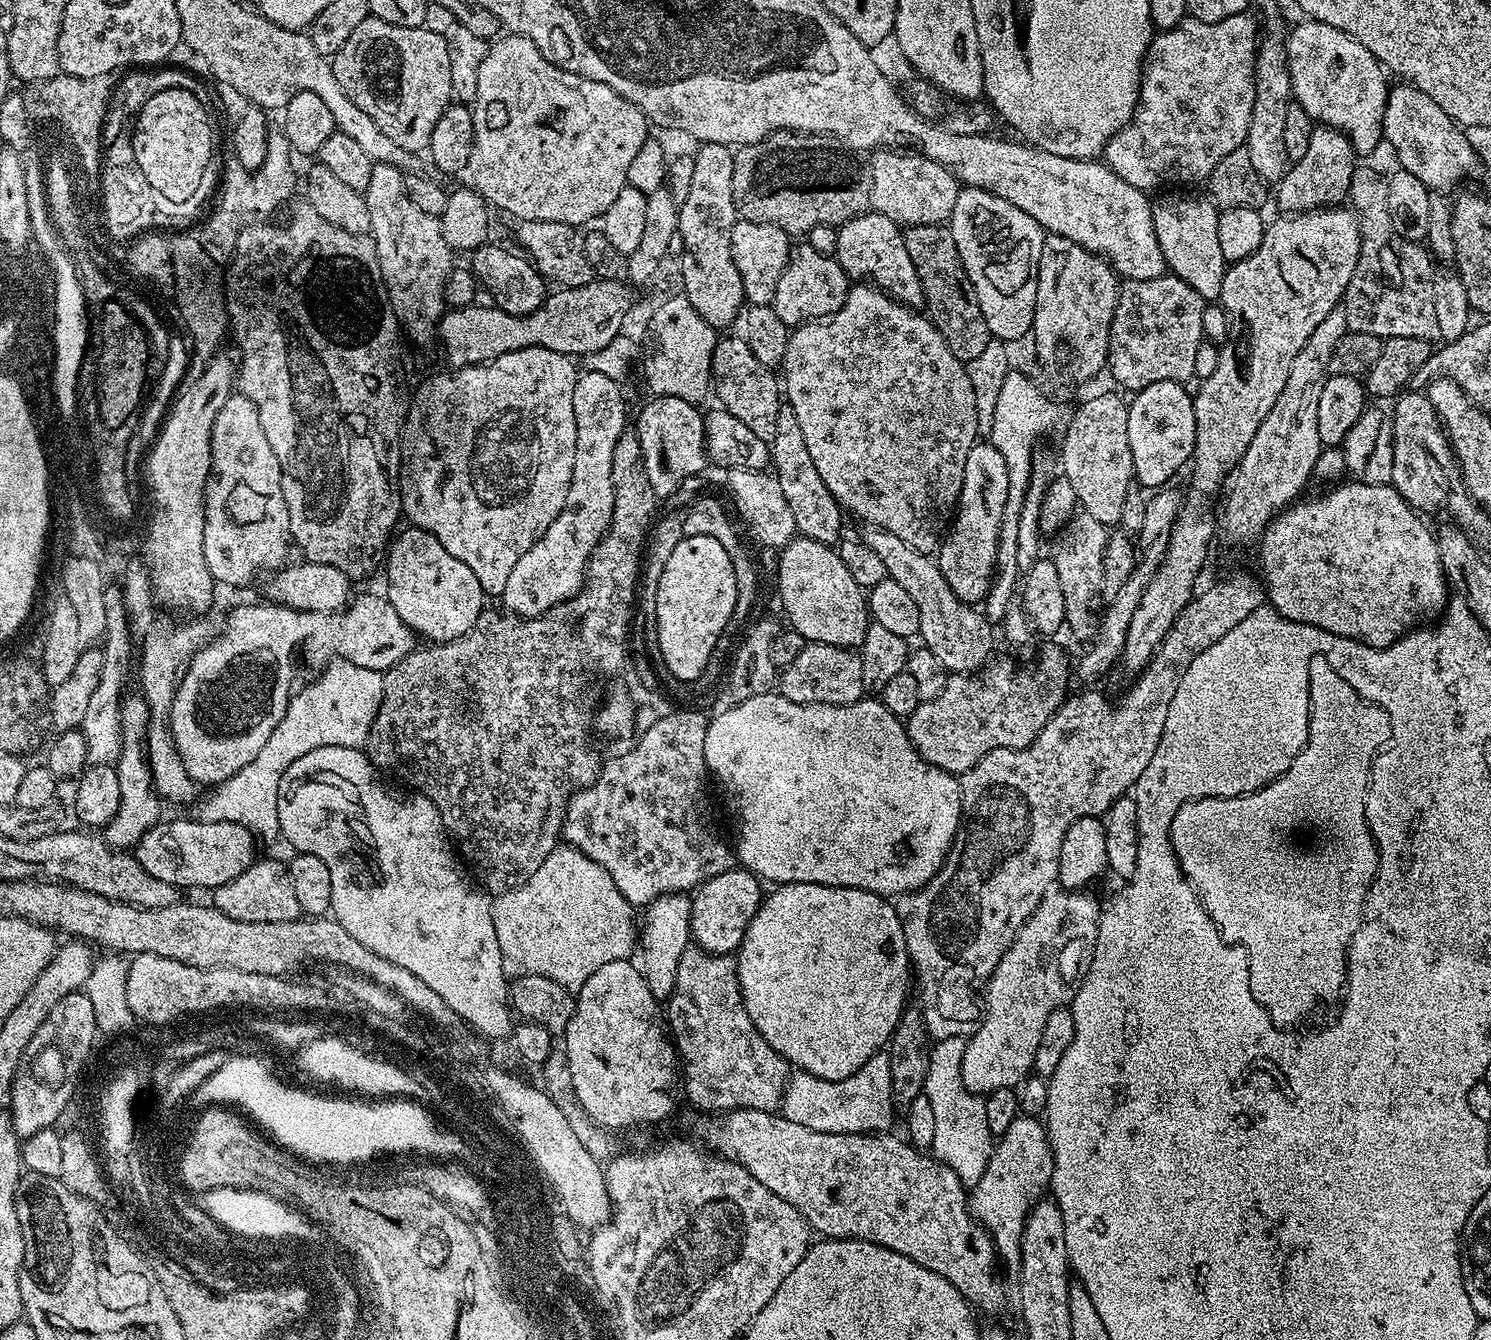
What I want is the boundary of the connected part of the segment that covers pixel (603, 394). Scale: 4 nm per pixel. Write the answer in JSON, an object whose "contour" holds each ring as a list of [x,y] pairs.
{"contour":[[[581,371],[576,377],[574,386],[574,418],[576,419],[576,449],[574,450],[574,474],[570,482],[570,494],[566,494],[566,506],[562,506],[562,514],[550,522],[550,530],[518,558],[510,579],[506,582],[506,590],[502,597],[503,607],[514,616],[531,618],[549,612],[556,604],[563,604],[578,595],[584,586],[584,577],[588,571],[588,560],[592,552],[600,545],[600,541],[614,524],[614,446],[618,438],[626,430],[630,420],[630,412],[624,409],[624,392],[614,378],[592,371]]]}

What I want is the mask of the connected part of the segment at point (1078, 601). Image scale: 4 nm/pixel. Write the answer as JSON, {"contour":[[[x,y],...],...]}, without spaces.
{"contour":[[[1083,509],[1075,511],[1070,521],[1068,521],[1063,534],[1061,535],[1061,542],[1055,553],[1052,554],[1052,559],[1055,562],[1055,570],[1058,571],[1058,580],[1061,583],[1061,591],[1063,598],[1064,608],[1064,622],[1067,631],[1072,631],[1074,635],[1084,642],[1091,641],[1096,635],[1098,627],[1098,608],[1096,608],[1092,602],[1094,596],[1094,586],[1101,584],[1103,579],[1104,569],[1104,552],[1106,548],[1106,542],[1108,541],[1110,532],[1107,525],[1098,522],[1096,518],[1091,517]]]}

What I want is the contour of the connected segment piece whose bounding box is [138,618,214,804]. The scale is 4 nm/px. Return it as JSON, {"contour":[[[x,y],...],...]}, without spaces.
{"contour":[[[196,618],[193,624],[184,624],[181,628],[159,628],[152,630],[142,640],[144,653],[139,653],[140,672],[144,675],[144,700],[148,703],[148,712],[152,721],[148,724],[148,756],[146,763],[152,769],[152,786],[156,795],[165,801],[173,800],[176,804],[184,804],[187,800],[197,799],[198,785],[191,780],[184,769],[184,761],[176,752],[168,730],[168,712],[172,709],[172,699],[176,693],[176,686],[180,683],[188,663],[196,657],[196,653],[212,639],[214,628]]]}

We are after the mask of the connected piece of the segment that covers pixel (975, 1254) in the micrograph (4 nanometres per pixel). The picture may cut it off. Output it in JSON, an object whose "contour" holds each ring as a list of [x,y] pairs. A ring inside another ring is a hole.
{"contour":[[[734,1108],[731,1112],[723,1114],[700,1114],[697,1117],[697,1120],[692,1124],[693,1130],[696,1131],[697,1137],[695,1136],[695,1139],[697,1141],[705,1140],[705,1142],[700,1142],[706,1145],[707,1151],[723,1156],[725,1160],[733,1160],[736,1164],[741,1164],[750,1174],[754,1174],[754,1178],[758,1178],[758,1182],[762,1182],[762,1186],[766,1186],[766,1190],[774,1190],[774,1194],[778,1194],[778,1198],[782,1198],[782,1202],[790,1202],[790,1206],[794,1206],[794,1210],[798,1210],[798,1214],[802,1214],[802,1218],[813,1233],[821,1232],[819,1234],[821,1237],[833,1240],[869,1240],[878,1246],[886,1246],[890,1250],[918,1262],[918,1266],[926,1266],[926,1270],[934,1270],[934,1274],[946,1278],[946,1282],[950,1282],[950,1286],[954,1286],[962,1293],[964,1299],[977,1313],[1000,1312],[1003,1310],[1004,1284],[1000,1281],[999,1274],[996,1273],[996,1268],[998,1269],[996,1248],[992,1245],[992,1239],[988,1237],[988,1232],[980,1224],[973,1221],[968,1206],[969,1193],[966,1191],[966,1185],[950,1166],[941,1164],[931,1155],[913,1148],[901,1137],[900,1141],[898,1137],[891,1136],[893,1133],[888,1130],[873,1133],[826,1134],[818,1130],[806,1130],[806,1126],[798,1126],[798,1122],[790,1122],[790,1118],[777,1114],[775,1111],[763,1112],[762,1110],[750,1110],[749,1108]]]}

